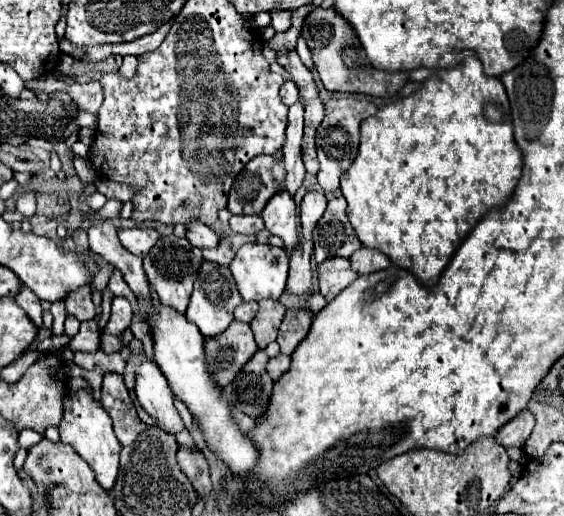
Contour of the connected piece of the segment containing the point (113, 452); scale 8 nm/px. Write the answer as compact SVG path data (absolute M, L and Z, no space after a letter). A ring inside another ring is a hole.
M84 389L78 393L68 393L64 399L64 417L60 421L60 441L74 447L74 451L92 467L96 473L96 481L108 491L116 483L118 475L118 457L120 457L120 441L112 431L112 419L104 411L100 403L94 401L92 391Z

